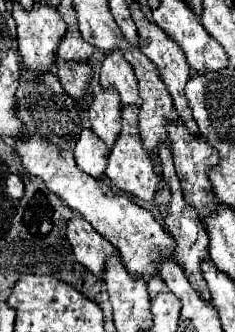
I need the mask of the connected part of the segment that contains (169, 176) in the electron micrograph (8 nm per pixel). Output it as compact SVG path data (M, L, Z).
M159 144L157 146L157 152L159 152L159 162L161 162L161 168L163 168L163 180L165 184L169 186L169 192L171 192L171 200L167 204L167 216L163 220L165 224L165 230L171 234L171 238L175 240L175 260L177 264L185 270L185 276L187 280L191 282L193 288L197 288L201 292L201 296L205 296L209 300L209 292L205 292L205 280L201 280L201 270L199 270L199 262L201 262L201 256L207 256L207 246L209 246L209 236L205 232L205 226L203 222L199 220L199 214L197 210L185 202L185 194L181 190L181 184L177 180L177 174L175 174L175 168L173 168L173 160L171 160L171 150L167 144Z

